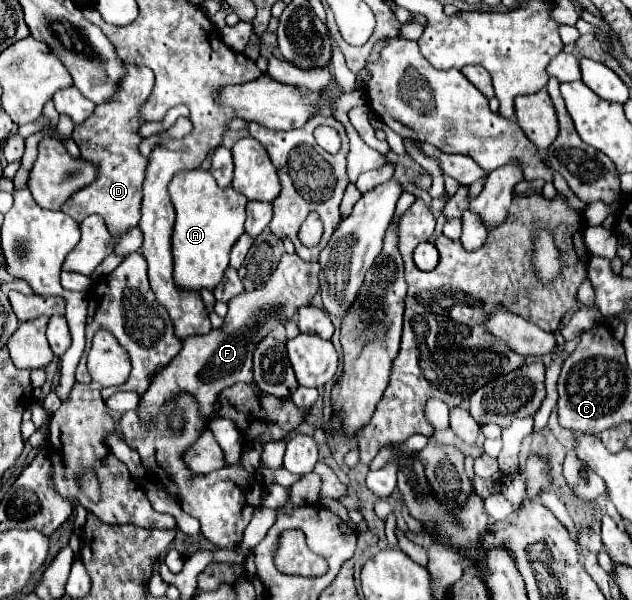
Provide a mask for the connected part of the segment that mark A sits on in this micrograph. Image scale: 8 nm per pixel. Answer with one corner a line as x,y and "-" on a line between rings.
207,170
177,172
169,184
169,194
177,212
173,228
173,278
181,288
213,290
229,266
229,250
243,234
247,198
231,186
219,188

